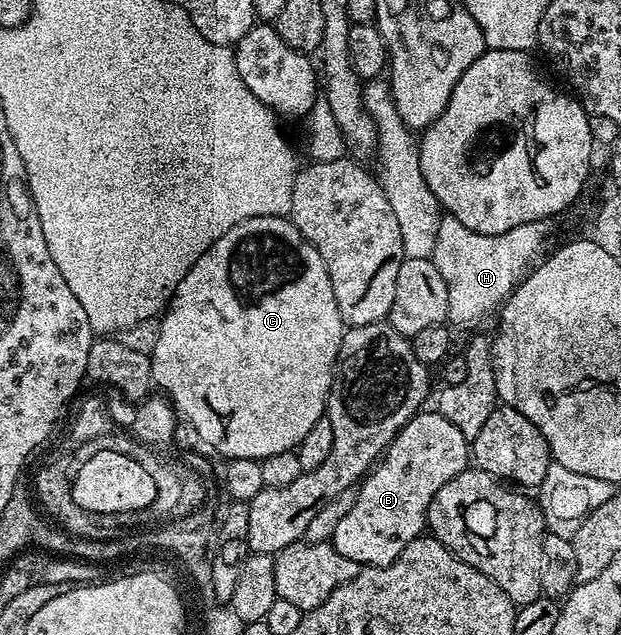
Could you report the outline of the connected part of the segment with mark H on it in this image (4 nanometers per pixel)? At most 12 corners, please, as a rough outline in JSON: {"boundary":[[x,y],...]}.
{"boundary":[[445,215],[432,261],[447,321],[498,310],[544,252],[547,221],[501,235]]}

